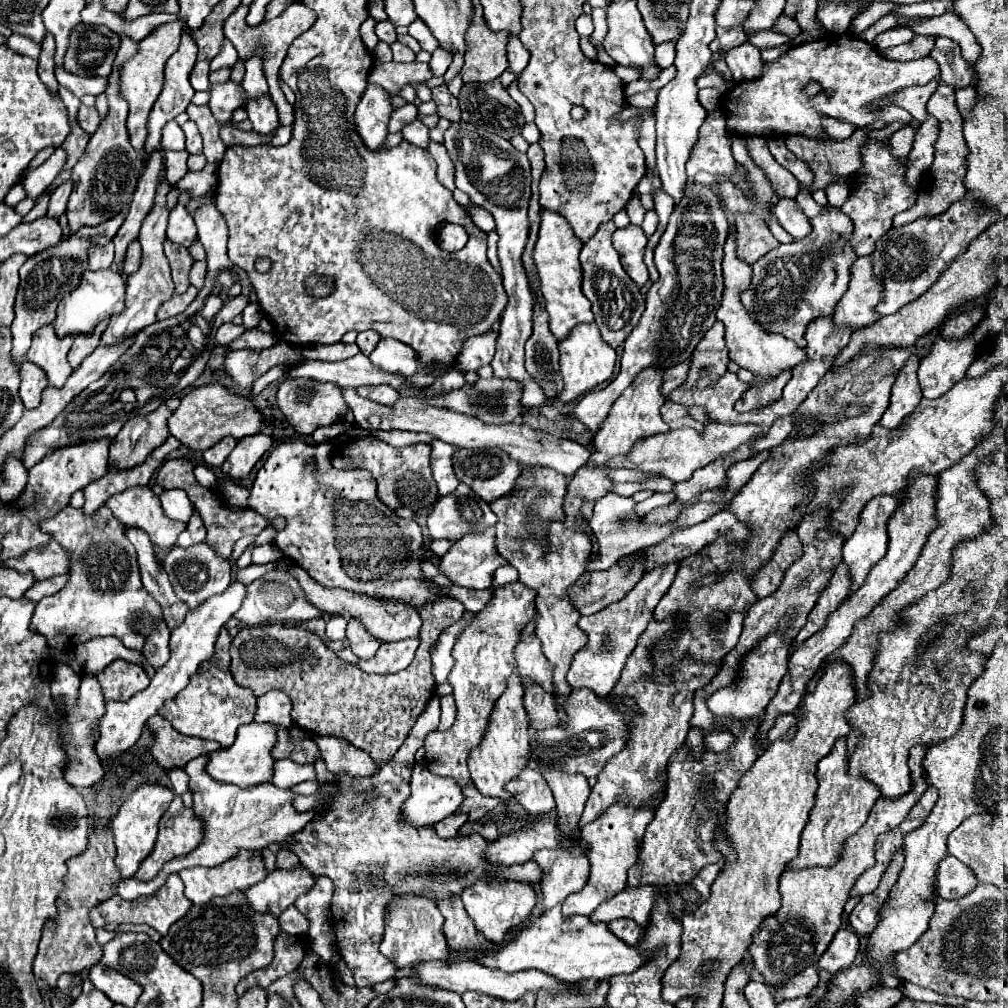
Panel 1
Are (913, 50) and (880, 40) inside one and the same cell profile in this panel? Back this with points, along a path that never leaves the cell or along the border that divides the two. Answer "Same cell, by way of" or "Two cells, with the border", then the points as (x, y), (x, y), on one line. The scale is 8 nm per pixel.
Two cells, with the border (881, 53), (885, 49), (911, 42), (916, 34)

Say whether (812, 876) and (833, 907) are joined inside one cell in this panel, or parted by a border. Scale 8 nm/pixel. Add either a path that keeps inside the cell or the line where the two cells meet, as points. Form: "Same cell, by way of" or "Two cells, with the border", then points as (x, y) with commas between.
Same cell, by way of (824, 891)

